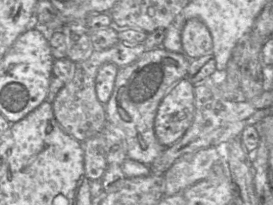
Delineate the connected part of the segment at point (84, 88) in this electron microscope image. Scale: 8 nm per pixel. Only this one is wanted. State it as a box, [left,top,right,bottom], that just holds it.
[52,41,145,142]

